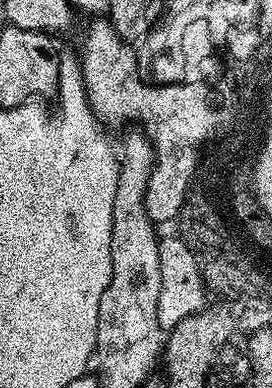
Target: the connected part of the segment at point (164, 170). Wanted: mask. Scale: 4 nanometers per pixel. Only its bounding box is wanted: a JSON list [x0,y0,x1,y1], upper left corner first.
[80,18,216,225]

